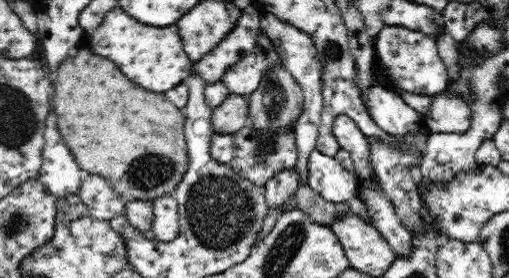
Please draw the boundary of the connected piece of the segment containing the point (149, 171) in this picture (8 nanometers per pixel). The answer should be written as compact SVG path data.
M85 44L81 47L84 49L76 57L68 57L56 69L54 97L52 97L60 135L64 143L70 147L72 155L76 155L78 166L87 174L104 177L111 188L125 200L151 201L172 194L188 169L183 112L176 105L172 105L162 93L150 95L150 91L126 79L126 75L122 75L122 71L110 59L94 54Z

